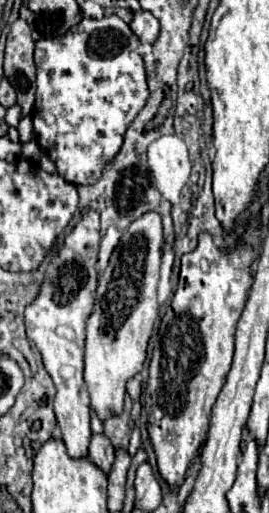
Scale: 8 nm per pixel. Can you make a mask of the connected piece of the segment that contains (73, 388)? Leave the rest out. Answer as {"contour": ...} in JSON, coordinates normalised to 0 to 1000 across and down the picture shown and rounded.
{"contour":[[[316,411],[301,435],[242,462],[227,489],[190,501],[145,579],[93,602],[100,653],[152,684],[167,719],[212,754],[204,809],[257,891],[323,891],[323,867],[338,860],[331,766],[309,747],[309,684],[316,626],[346,606],[346,567],[361,559],[353,509],[368,466],[368,419],[353,411]]]}

